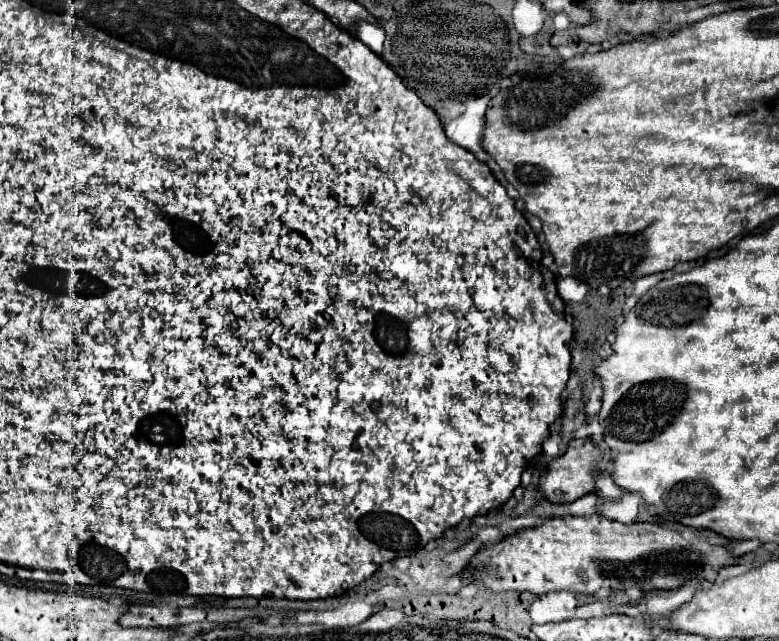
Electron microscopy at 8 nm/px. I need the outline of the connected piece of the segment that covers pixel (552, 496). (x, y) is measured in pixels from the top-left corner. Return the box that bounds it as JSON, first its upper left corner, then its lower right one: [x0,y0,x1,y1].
[536,443,602,503]

